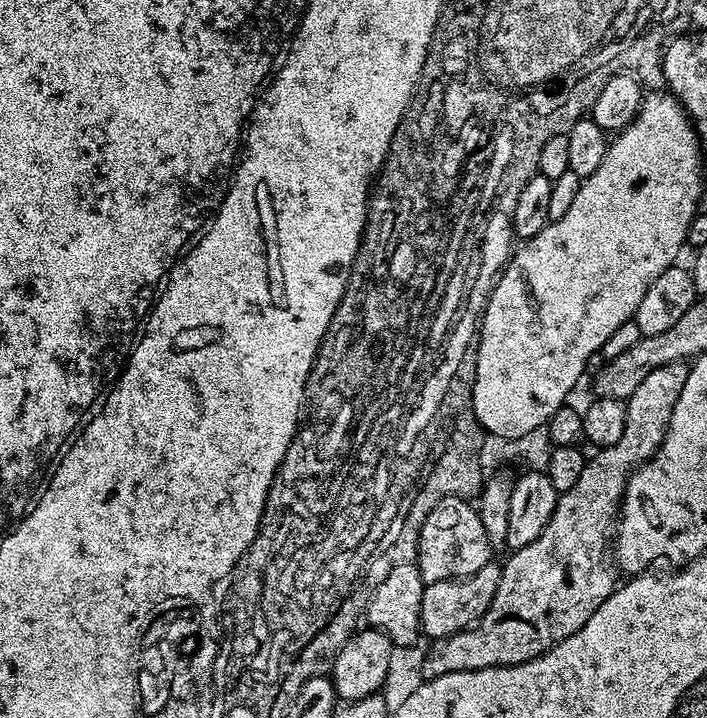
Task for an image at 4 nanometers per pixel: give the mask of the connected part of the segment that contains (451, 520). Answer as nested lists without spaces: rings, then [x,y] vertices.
[[[459,495],[439,500],[430,510],[420,527],[420,543],[415,558],[425,584],[458,580],[461,576],[469,576],[493,559],[494,551],[488,544],[486,529],[482,526],[480,513],[467,499]]]

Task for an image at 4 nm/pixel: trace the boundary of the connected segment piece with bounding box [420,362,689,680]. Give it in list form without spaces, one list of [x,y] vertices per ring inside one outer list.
[[[684,362],[658,366],[658,370],[654,370],[654,374],[647,376],[639,384],[638,390],[634,390],[634,394],[630,394],[630,398],[624,406],[626,410],[626,427],[622,429],[622,438],[618,438],[618,442],[614,446],[593,451],[593,456],[589,455],[585,459],[584,469],[582,470],[581,476],[578,477],[578,482],[574,482],[574,486],[570,486],[570,490],[566,490],[557,495],[554,512],[550,514],[550,520],[546,522],[542,534],[538,538],[534,538],[534,542],[530,542],[530,546],[522,546],[521,548],[515,549],[511,553],[512,557],[506,562],[503,561],[500,570],[500,581],[498,582],[498,594],[494,594],[494,602],[490,602],[490,610],[486,610],[483,618],[473,624],[472,627],[463,628],[458,634],[447,636],[441,640],[431,641],[427,645],[429,647],[428,653],[425,654],[424,661],[420,664],[421,677],[424,680],[433,680],[442,674],[450,674],[451,672],[465,672],[466,670],[478,670],[479,668],[501,668],[504,664],[521,664],[527,660],[535,660],[537,656],[541,656],[542,653],[550,651],[558,642],[570,638],[570,634],[582,630],[582,626],[586,626],[586,622],[590,622],[590,614],[594,614],[594,610],[598,610],[598,606],[602,606],[602,602],[606,602],[606,598],[610,598],[610,594],[615,592],[618,587],[618,579],[616,580],[617,573],[614,571],[614,564],[610,559],[610,533],[613,531],[614,525],[618,520],[620,502],[624,499],[624,488],[628,485],[629,476],[641,464],[652,459],[657,450],[660,449],[660,444],[664,440],[666,430],[670,426],[670,414],[674,414],[674,406],[678,402],[678,394],[682,394],[682,386],[686,386],[688,370],[689,365]]]

